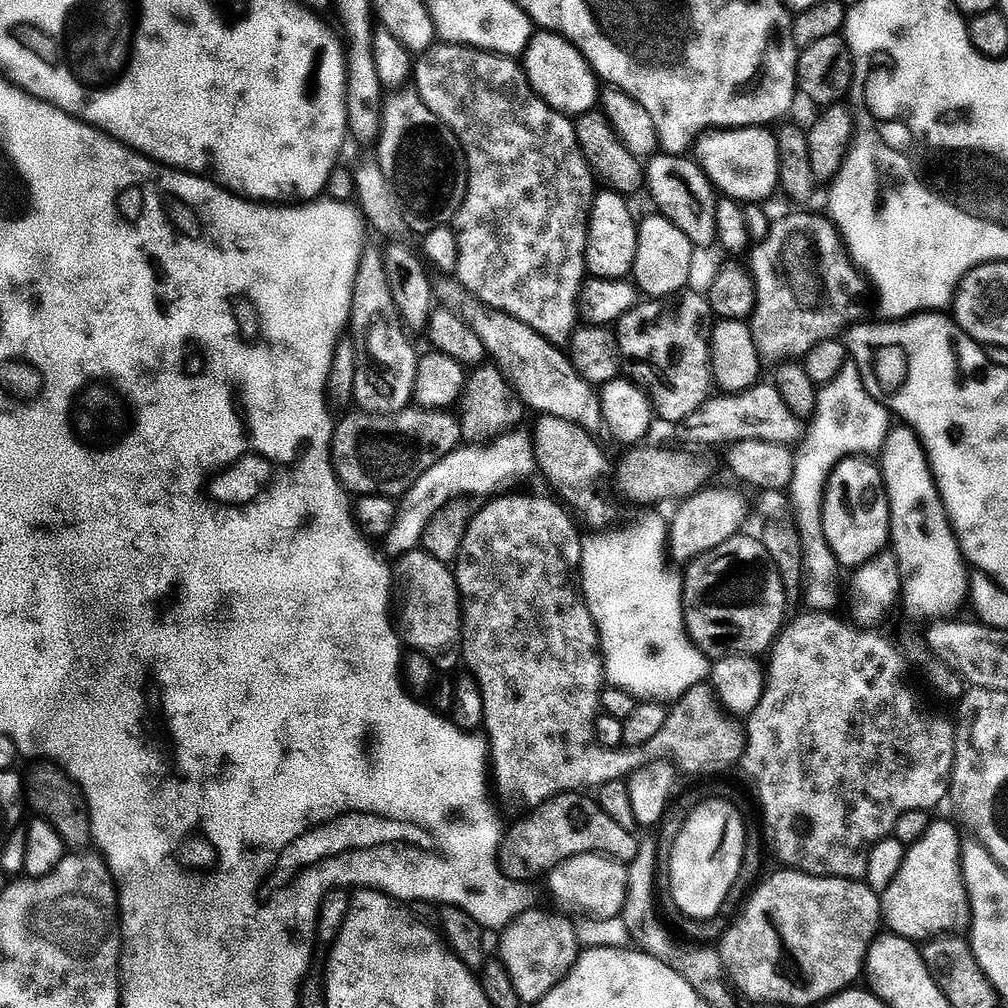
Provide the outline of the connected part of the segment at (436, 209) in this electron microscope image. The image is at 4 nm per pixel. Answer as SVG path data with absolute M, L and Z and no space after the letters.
M435 119L426 122L414 140L402 136L385 178L400 203L403 219L416 227L417 237L443 224L451 225L468 193L468 162L460 139Z

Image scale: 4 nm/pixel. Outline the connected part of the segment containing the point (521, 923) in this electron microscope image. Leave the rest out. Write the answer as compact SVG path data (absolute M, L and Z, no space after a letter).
M544 911L522 913L503 929L499 937L499 959L514 982L514 990L518 990L518 998L528 1006L534 1006L546 998L554 986L568 977L568 971L576 965L582 951L576 937L575 923L556 912Z

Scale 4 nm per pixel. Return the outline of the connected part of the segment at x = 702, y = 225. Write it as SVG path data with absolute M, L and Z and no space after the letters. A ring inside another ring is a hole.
M657 154L646 164L646 188L652 191L652 200L657 204L659 215L664 216L696 248L712 248L717 243L716 236L716 202L717 189L711 180L704 175L704 169L695 159L689 160L680 154Z

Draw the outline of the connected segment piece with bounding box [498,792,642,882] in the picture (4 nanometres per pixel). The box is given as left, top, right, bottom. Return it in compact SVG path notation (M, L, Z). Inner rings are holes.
M562 792L559 796L550 798L544 804L537 804L531 809L529 816L524 816L512 829L503 833L500 841L500 851L498 853L498 868L508 880L516 881L539 881L539 876L547 877L549 873L555 871L560 864L564 864L568 859L574 859L576 855L590 855L600 853L602 856L609 857L621 862L631 862L640 853L642 844L638 839L637 833L622 830L610 814L601 810L599 803L592 800L588 794L580 792Z

